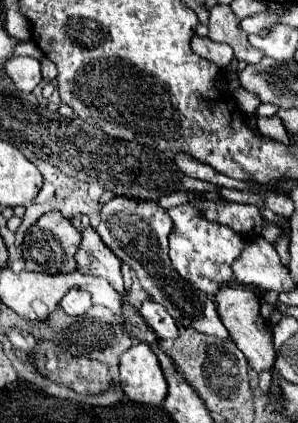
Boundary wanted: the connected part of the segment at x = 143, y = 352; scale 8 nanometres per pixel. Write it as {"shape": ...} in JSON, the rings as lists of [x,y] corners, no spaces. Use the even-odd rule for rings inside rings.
{"shape":[[[137,343],[121,355],[119,385],[123,393],[145,405],[161,405],[167,395],[167,381],[159,367],[159,359],[147,343]]]}

